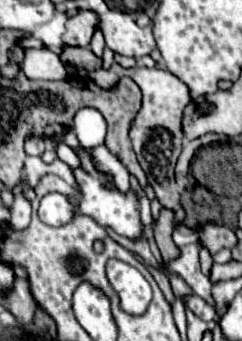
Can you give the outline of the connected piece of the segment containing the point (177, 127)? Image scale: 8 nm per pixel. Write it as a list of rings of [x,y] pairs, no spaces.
[[[130,67],[124,69],[124,75],[134,79],[142,91],[142,107],[138,115],[134,117],[134,123],[130,127],[130,141],[132,147],[138,151],[138,161],[148,177],[150,187],[156,193],[156,199],[162,207],[176,211],[178,223],[184,219],[184,211],[178,201],[178,185],[174,181],[174,165],[182,151],[184,135],[182,135],[182,113],[184,107],[190,103],[188,87],[176,79],[170,71],[162,69],[148,69],[148,67]]]

